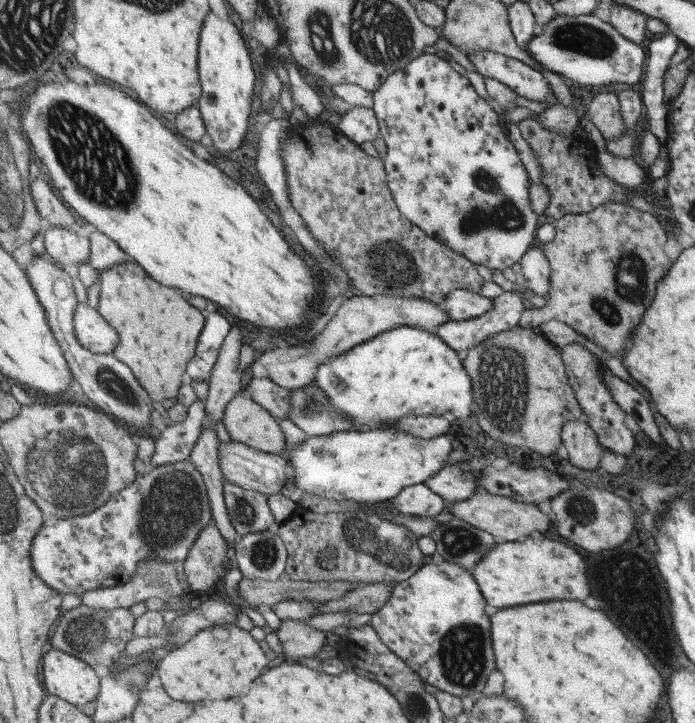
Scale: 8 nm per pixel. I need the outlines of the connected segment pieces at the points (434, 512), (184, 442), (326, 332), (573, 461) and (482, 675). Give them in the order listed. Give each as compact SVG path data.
M419 483L401 491L393 500L393 505L402 514L411 516L440 516L448 505L447 502L435 494L426 483Z
M197 400L197 404L189 407L189 416L185 422L167 426L161 434L158 434L159 438L150 468L183 462L190 457L195 444L199 442L205 416L207 416L205 401Z
M355 293L337 308L334 317L327 323L327 328L324 328L311 342L307 342L306 346L277 345L274 349L267 349L258 362L266 368L268 377L279 386L290 391L301 390L316 381L321 364L327 364L330 358L335 360L338 356L347 354L353 348L381 336L383 332L389 332L399 326L411 326L435 333L439 326L449 321L451 318L447 310L431 300L426 300L425 297L365 296Z
M581 420L567 422L562 432L563 454L571 465L583 470L599 467L604 446L589 423Z
M426 560L415 576L395 585L389 602L373 614L370 622L379 638L427 683L459 698L475 694L481 696L487 686L487 676L490 677L497 668L491 644L491 624L485 606L487 600L483 598L481 586L471 571L446 560L441 564Z

